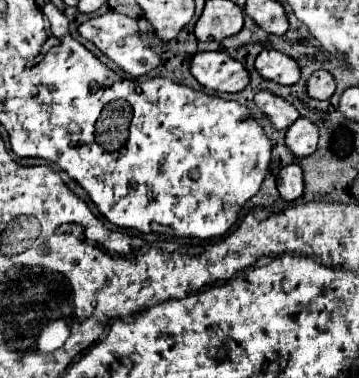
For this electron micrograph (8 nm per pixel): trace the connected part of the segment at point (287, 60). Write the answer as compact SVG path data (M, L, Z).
M263 50L255 60L257 72L277 84L295 84L301 78L297 60L277 50Z

